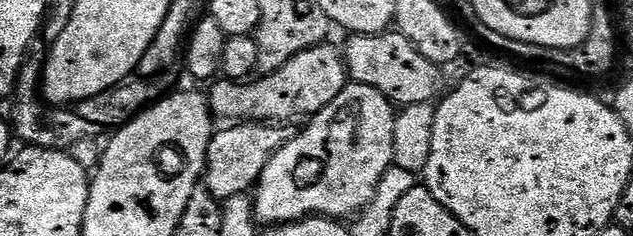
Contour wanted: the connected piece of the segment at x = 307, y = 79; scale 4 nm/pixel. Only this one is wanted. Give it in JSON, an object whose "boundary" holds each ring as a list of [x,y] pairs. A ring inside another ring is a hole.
{"boundary":[[[330,45],[308,48],[278,70],[253,80],[215,81],[215,86],[208,90],[208,101],[215,119],[227,118],[227,123],[230,124],[238,124],[243,120],[283,124],[282,122],[290,122],[293,118],[306,120],[319,114],[324,107],[332,104],[332,100],[336,100],[336,96],[340,96],[340,92],[348,84],[348,63],[343,51]]]}

